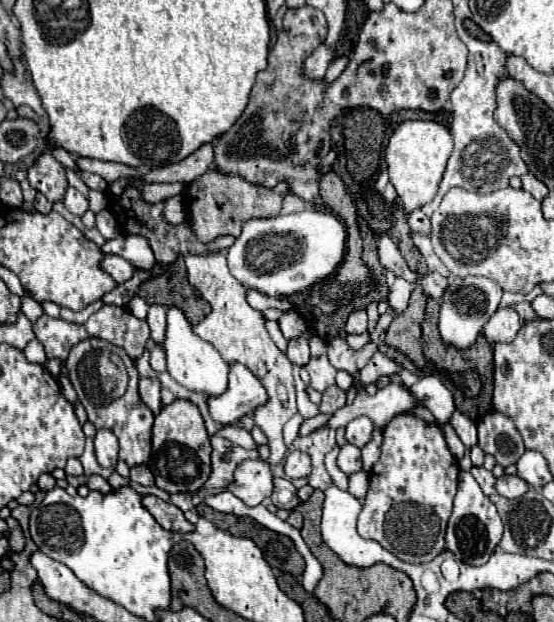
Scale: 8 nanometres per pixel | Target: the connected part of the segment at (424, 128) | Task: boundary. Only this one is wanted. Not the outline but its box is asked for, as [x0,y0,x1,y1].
[385,120,453,234]

